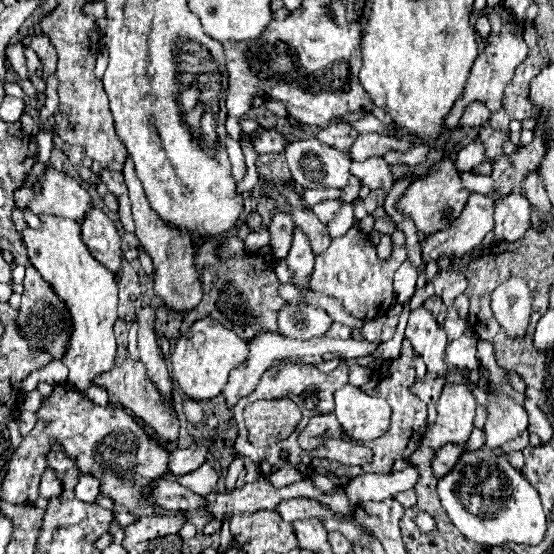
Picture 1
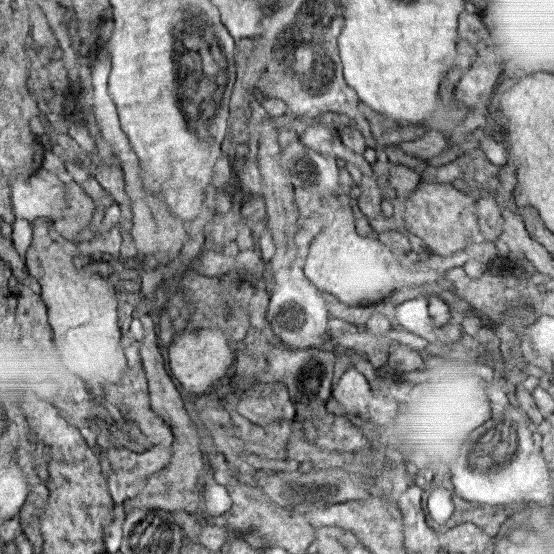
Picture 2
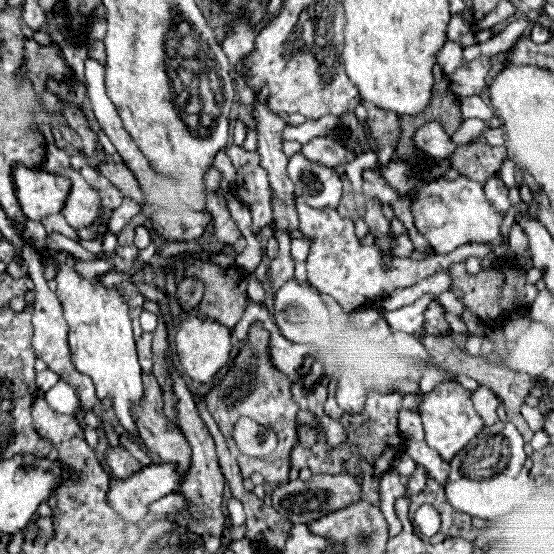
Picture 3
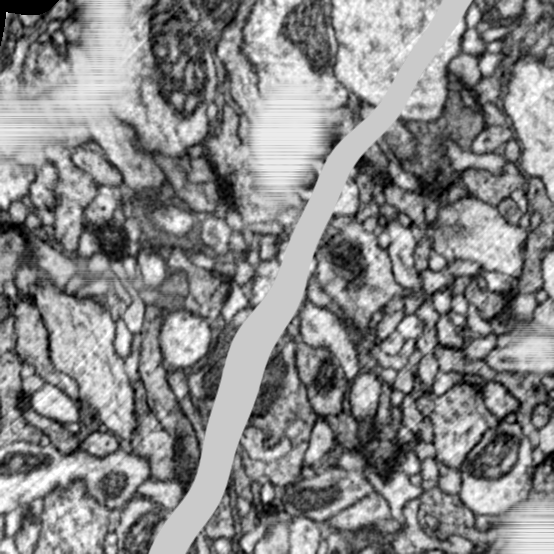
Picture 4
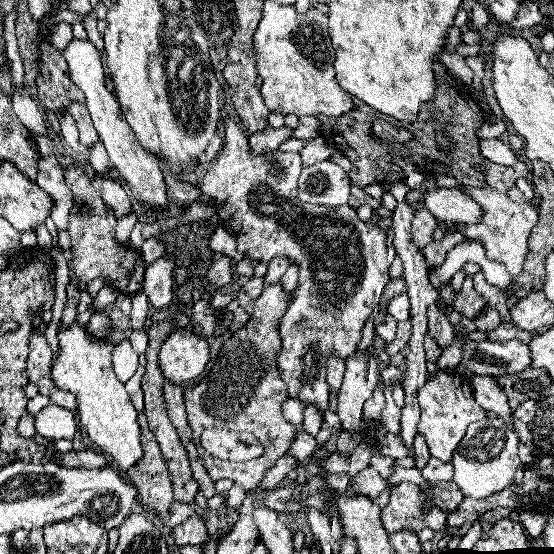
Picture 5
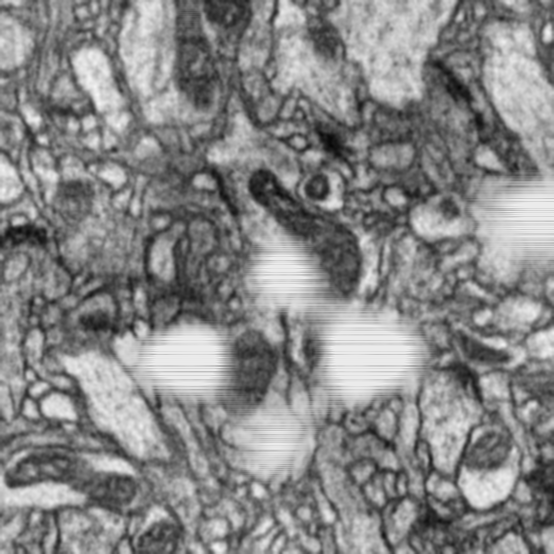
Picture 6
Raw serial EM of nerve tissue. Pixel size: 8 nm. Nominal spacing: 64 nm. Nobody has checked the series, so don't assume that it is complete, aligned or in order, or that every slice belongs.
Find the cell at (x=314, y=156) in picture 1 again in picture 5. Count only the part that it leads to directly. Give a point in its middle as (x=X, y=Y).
(x=325, y=183)

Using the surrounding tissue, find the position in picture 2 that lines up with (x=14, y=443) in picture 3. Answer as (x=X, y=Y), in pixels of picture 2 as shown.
(x=7, y=431)

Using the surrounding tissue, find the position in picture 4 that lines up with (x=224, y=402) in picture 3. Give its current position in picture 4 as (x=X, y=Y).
(x=206, y=391)

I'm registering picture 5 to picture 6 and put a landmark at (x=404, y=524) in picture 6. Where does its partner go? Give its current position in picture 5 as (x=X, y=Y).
(x=401, y=508)

